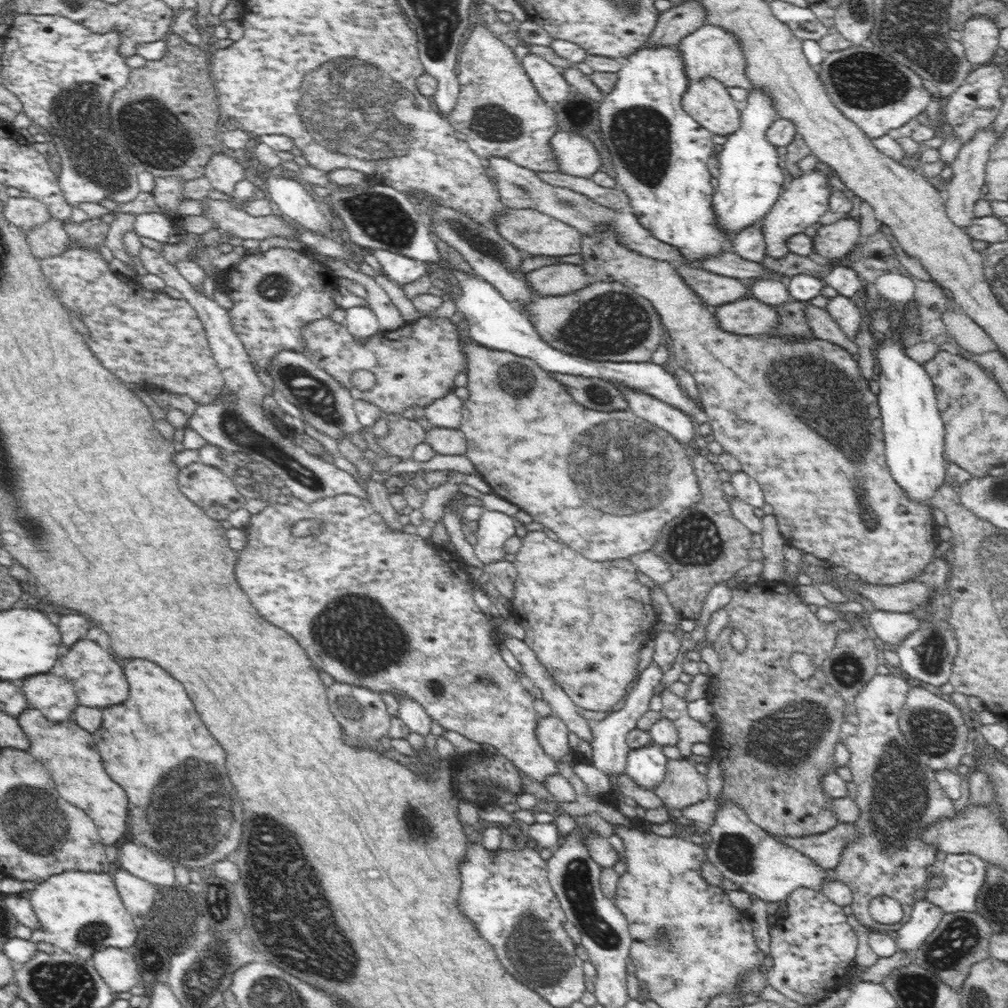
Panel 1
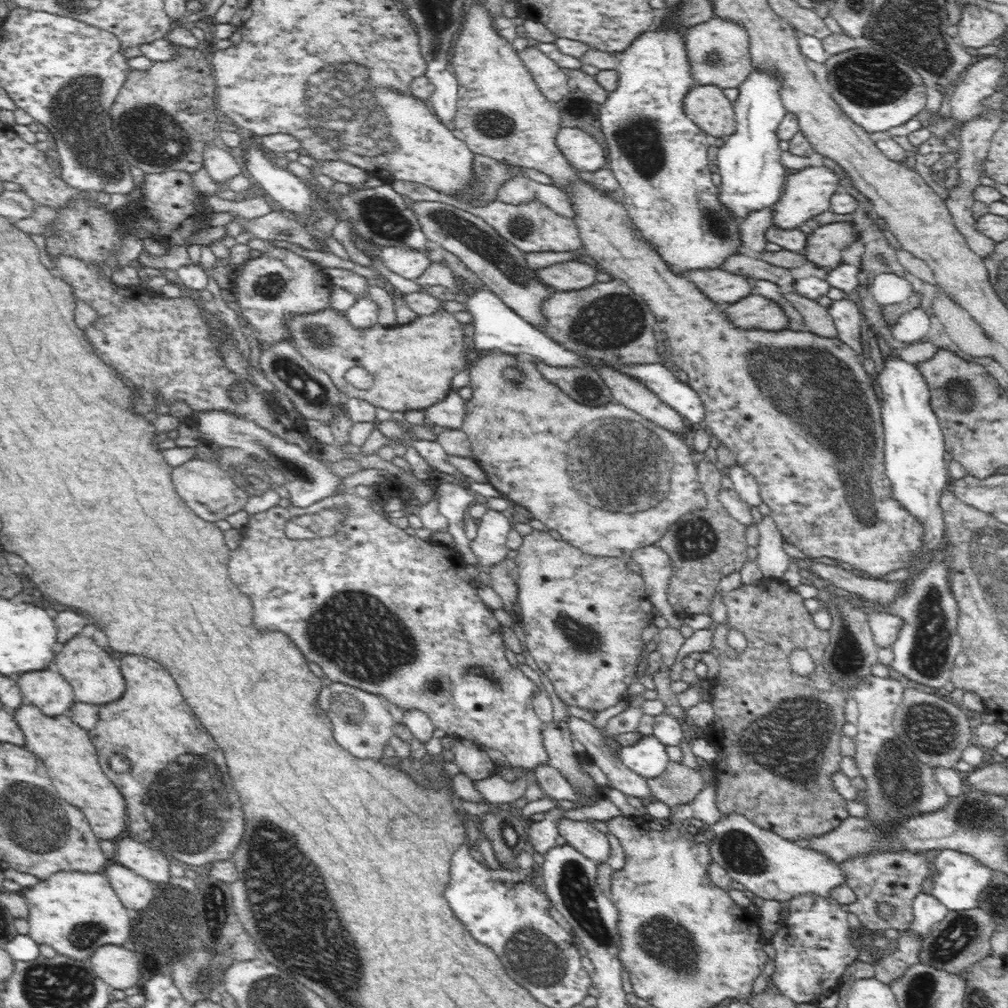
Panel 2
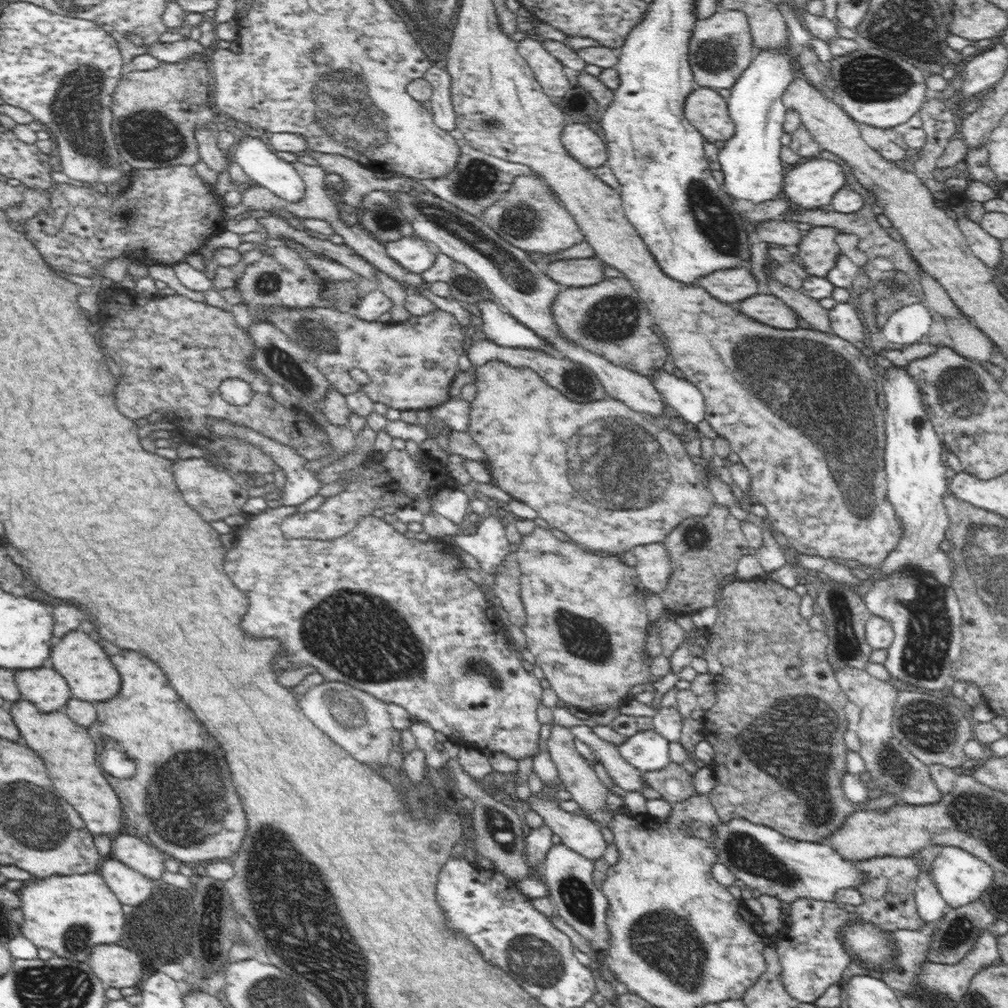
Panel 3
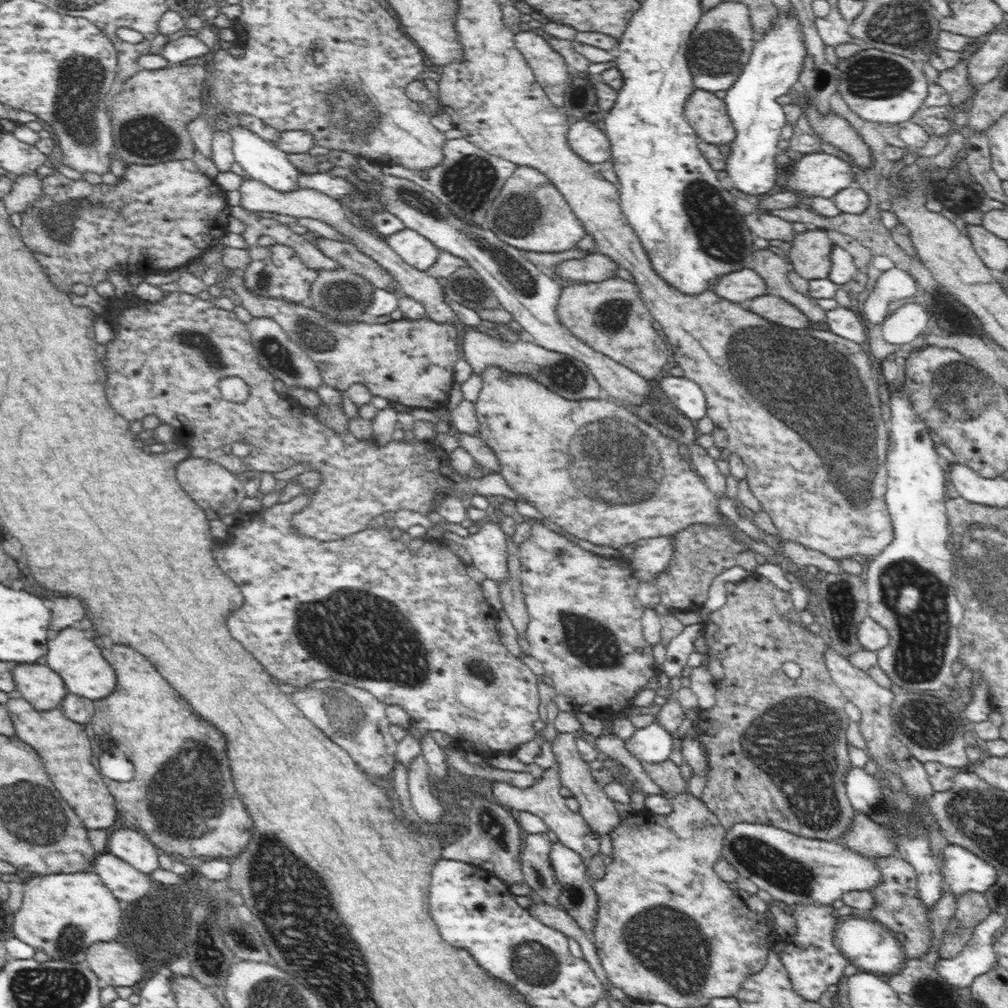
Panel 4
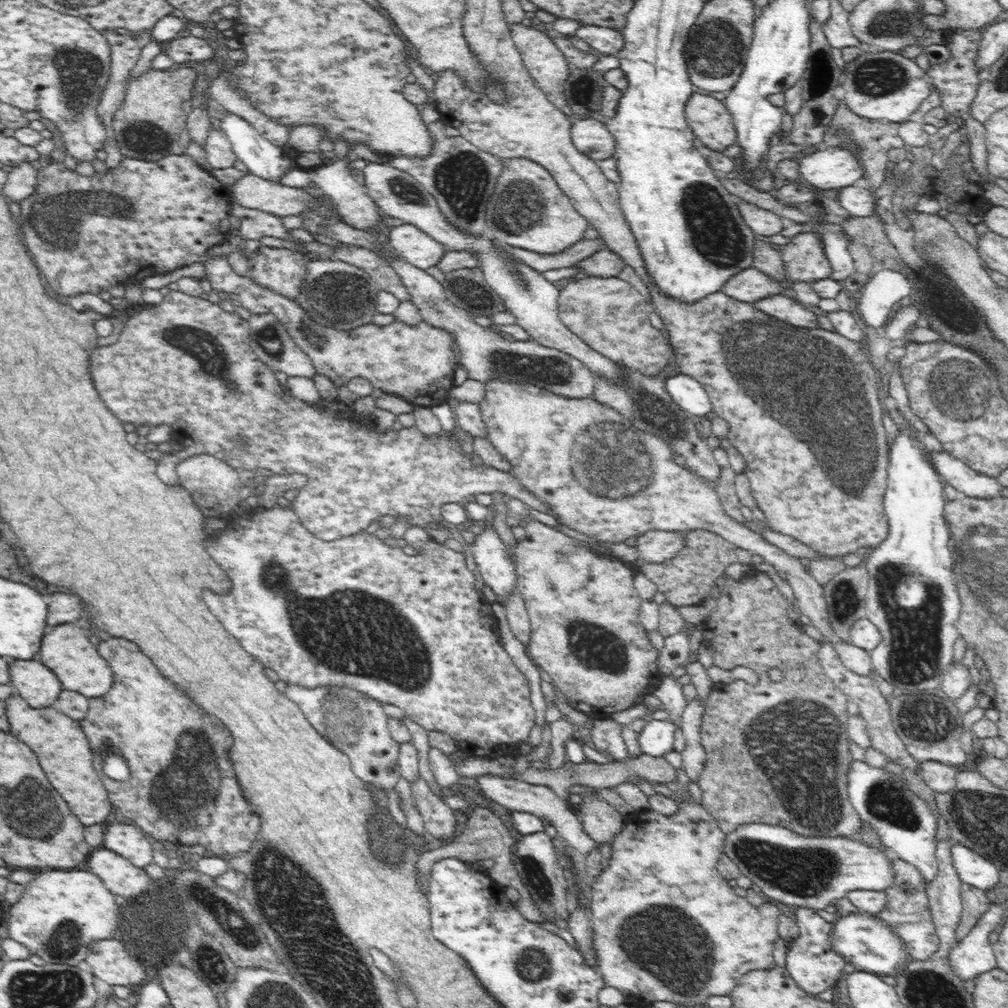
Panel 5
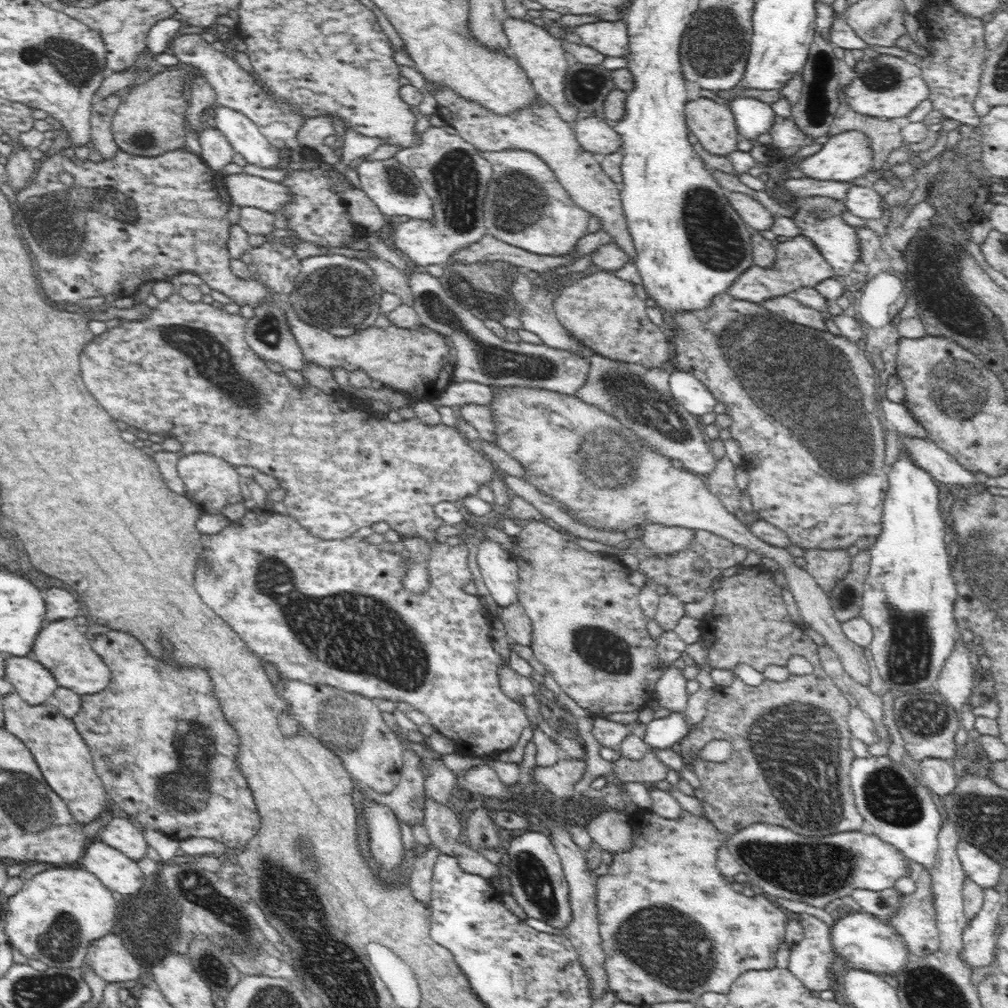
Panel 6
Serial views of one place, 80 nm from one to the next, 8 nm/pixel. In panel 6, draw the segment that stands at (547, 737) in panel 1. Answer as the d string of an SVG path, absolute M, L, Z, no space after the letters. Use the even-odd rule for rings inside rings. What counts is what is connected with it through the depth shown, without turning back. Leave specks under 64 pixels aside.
M605 809L591 816L586 830L602 850L611 854L629 852L633 846L633 833L629 817L615 809Z

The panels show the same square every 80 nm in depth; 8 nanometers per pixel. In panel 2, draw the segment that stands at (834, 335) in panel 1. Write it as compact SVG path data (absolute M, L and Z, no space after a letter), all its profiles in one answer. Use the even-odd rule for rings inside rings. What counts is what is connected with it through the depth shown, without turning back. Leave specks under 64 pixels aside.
M792 289L782 290L788 302L803 316L805 329L824 338L839 338L833 318L826 308Z

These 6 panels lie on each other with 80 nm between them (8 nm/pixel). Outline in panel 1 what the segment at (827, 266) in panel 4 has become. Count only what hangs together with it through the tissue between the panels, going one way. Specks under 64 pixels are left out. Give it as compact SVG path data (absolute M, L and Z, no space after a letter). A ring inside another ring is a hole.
M848 217L828 226L817 226L814 242L815 258L820 261L838 261L851 253L860 238L860 222Z

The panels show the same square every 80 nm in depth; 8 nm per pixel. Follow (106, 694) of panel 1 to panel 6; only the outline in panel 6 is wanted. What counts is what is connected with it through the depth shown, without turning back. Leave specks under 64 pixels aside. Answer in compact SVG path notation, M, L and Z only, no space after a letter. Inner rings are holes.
M71 618L48 621L38 632L32 647L32 656L47 668L60 687L69 688L78 695L94 695L108 686L111 670L102 657L91 647L88 634L82 634L80 626Z

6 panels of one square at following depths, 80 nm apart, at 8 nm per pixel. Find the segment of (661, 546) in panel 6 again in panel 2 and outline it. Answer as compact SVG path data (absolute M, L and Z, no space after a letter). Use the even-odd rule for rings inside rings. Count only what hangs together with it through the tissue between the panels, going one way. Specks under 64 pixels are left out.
M657 544L637 548L630 553L630 558L640 566L643 578L643 593L649 596L652 606L658 608L659 614L664 616L677 629L682 622L674 620L678 612L667 601L667 588L672 576L671 560L664 549Z

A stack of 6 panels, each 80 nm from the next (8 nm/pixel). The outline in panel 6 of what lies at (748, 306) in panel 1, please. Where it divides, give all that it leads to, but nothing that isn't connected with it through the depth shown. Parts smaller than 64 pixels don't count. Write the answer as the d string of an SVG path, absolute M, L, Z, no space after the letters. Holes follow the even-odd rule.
M787 295L775 297L762 303L768 311L782 317L784 320L810 327L811 329L826 331L825 314L798 303Z

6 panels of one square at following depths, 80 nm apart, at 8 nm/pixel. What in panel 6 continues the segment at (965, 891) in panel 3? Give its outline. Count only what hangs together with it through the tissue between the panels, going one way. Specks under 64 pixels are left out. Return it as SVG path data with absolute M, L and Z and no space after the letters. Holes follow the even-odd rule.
M964 840L958 844L957 854L967 879L984 889L996 885L1000 878L1000 872L1002 872L1002 865L999 865L997 860L980 852L976 846Z

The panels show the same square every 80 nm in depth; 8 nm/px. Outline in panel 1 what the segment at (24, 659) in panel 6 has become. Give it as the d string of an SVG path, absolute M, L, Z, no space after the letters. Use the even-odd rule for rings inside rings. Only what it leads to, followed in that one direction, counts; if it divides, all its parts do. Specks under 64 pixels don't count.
M53 673L26 677L19 685L31 709L38 710L51 722L66 722L78 708L73 684Z

